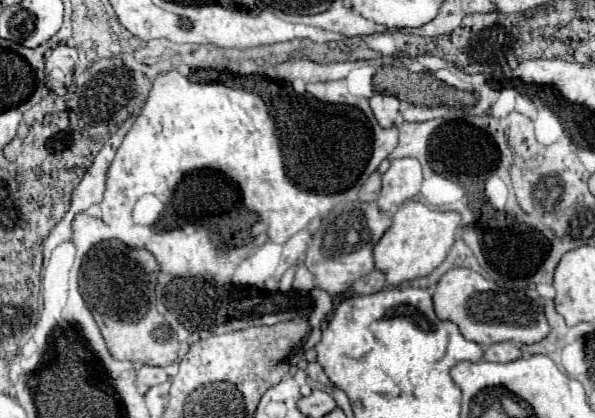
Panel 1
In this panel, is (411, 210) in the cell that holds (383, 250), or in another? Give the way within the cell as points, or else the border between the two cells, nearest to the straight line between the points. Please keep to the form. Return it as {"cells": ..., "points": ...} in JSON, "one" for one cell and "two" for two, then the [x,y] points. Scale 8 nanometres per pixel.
{"cells":"one","points":[[401,234]]}

